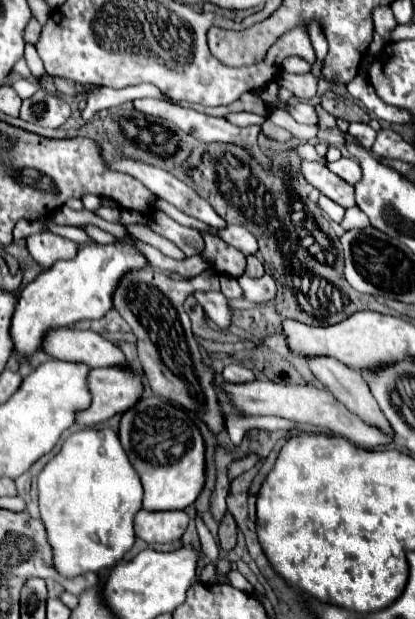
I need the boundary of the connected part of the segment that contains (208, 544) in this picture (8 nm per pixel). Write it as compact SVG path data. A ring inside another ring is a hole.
M197 517L195 524L199 534L201 552L208 556L212 561L218 559L220 549L218 549L215 539L205 526L203 520L200 517Z

